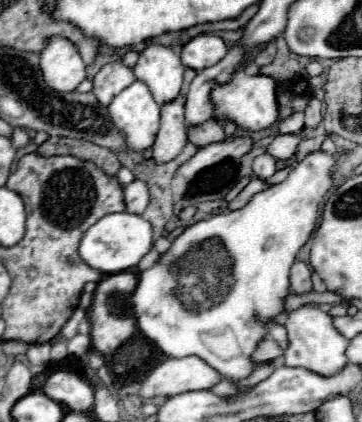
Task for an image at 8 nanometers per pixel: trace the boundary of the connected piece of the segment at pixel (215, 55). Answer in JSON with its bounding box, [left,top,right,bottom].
[179,34,227,70]

